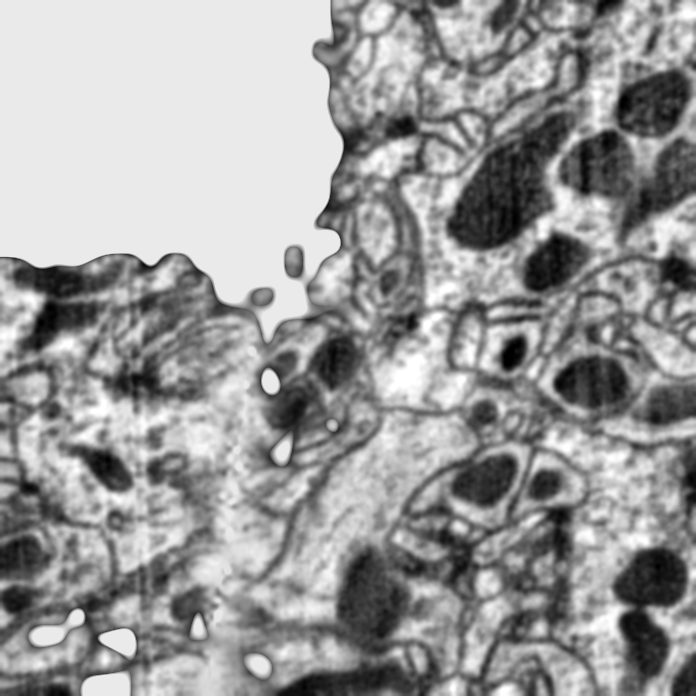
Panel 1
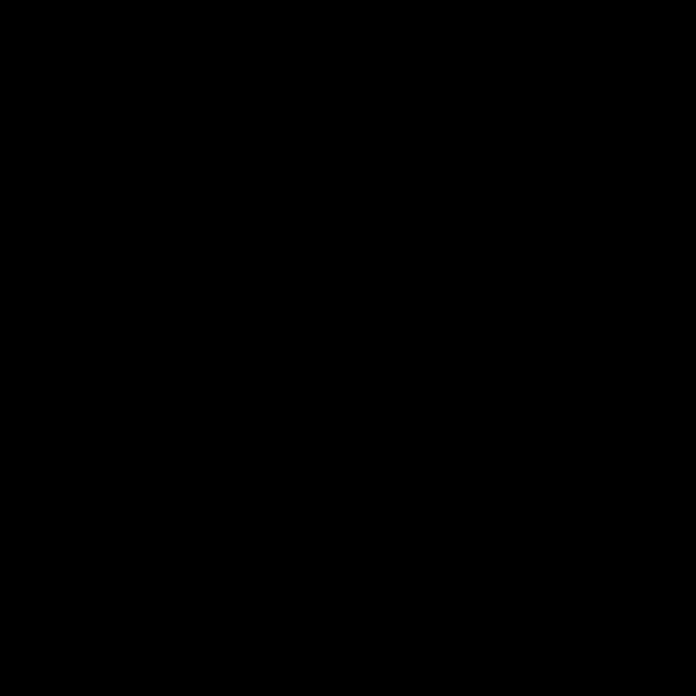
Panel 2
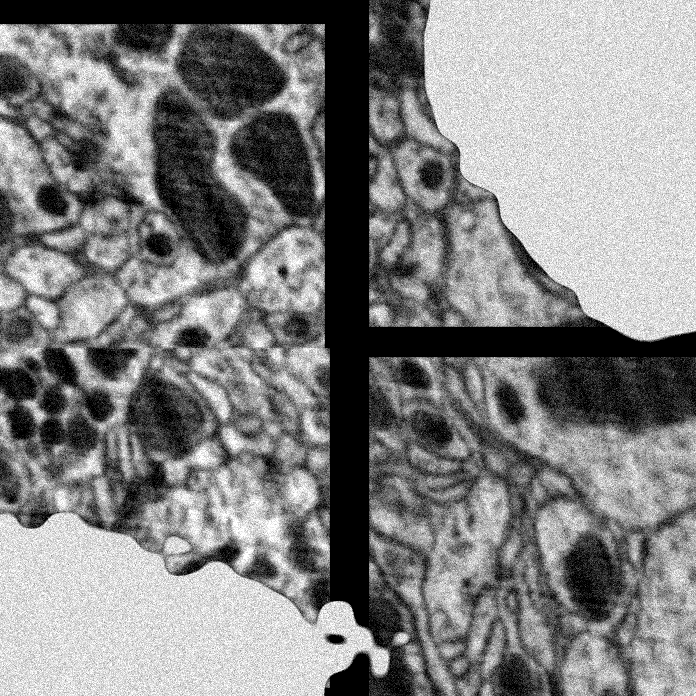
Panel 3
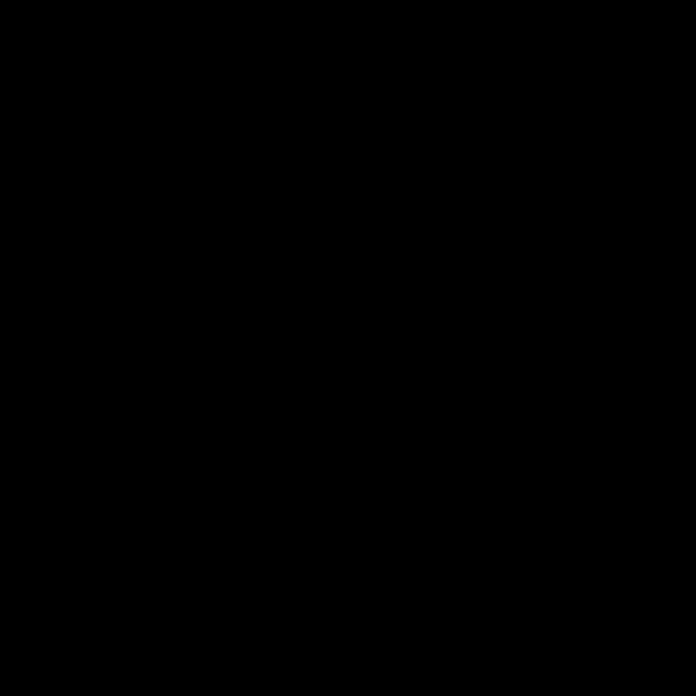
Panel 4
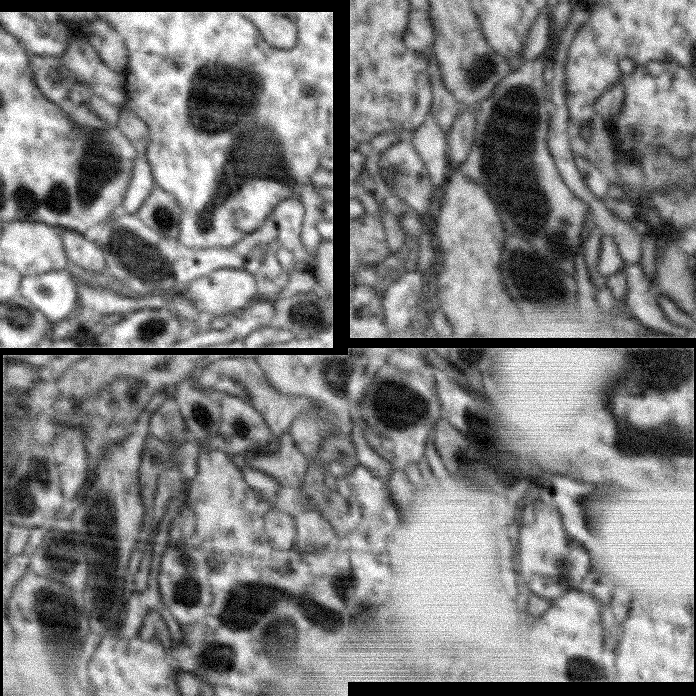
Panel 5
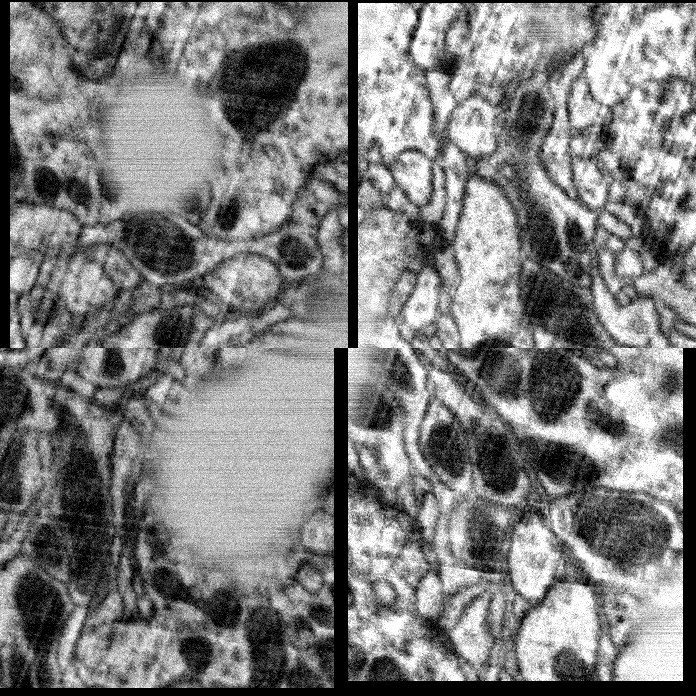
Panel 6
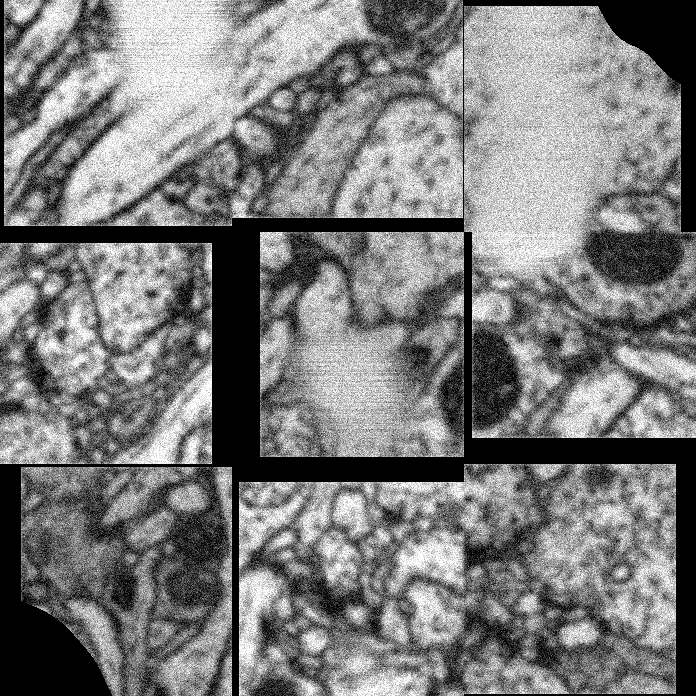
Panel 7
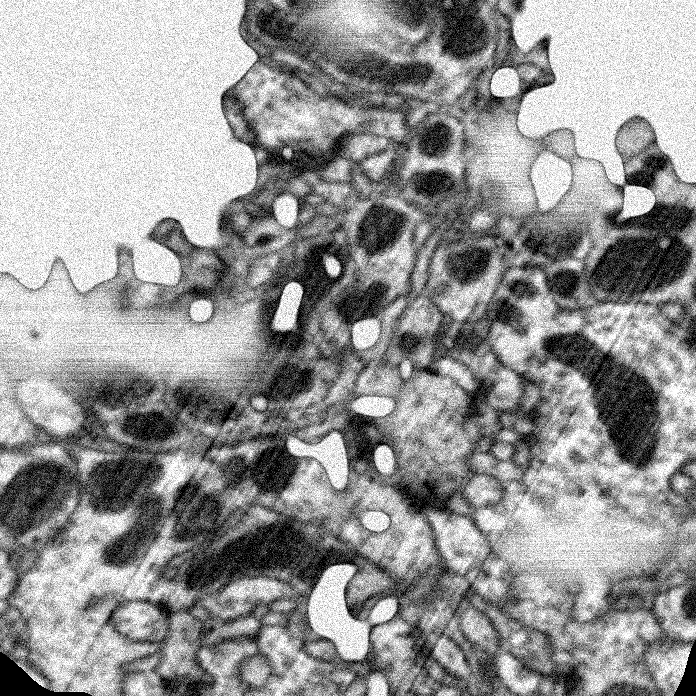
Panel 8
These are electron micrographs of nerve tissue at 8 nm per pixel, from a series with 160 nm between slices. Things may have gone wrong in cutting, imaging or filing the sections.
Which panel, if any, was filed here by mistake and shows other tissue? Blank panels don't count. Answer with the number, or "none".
7

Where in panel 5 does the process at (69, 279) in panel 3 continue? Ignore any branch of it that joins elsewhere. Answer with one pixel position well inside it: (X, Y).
(33, 248)

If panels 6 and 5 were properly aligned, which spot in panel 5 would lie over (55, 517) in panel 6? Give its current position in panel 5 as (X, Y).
(72, 531)

